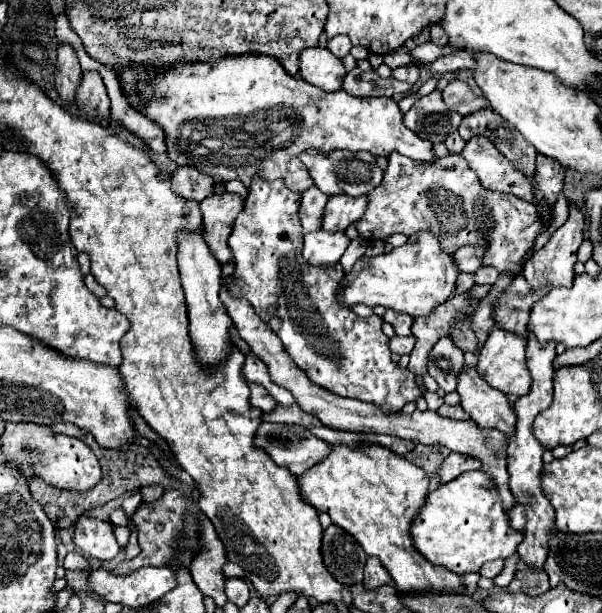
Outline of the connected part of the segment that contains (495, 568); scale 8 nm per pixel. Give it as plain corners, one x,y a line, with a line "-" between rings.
493,560
493,562
487,562
485,566
481,566
479,574
485,576
485,578
497,578
503,570
503,560

